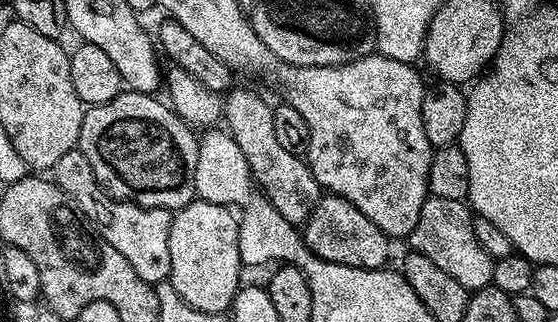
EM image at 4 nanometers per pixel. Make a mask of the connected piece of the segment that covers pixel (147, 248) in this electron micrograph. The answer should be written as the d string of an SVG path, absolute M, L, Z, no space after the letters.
M74 150L56 162L54 181L78 205L78 209L88 218L97 235L100 235L142 277L142 281L159 285L168 279L170 273L170 225L173 212L153 207L139 207L129 203L127 199L114 199L94 177L94 169L90 169L90 161L86 161L86 153Z

